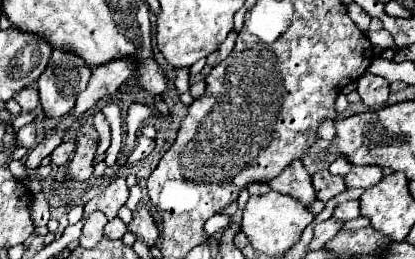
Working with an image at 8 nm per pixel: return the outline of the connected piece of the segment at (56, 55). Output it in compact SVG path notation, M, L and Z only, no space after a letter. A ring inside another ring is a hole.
M53 50L47 70L37 80L37 90L45 116L59 118L67 114L77 96L85 90L91 68L69 50Z

